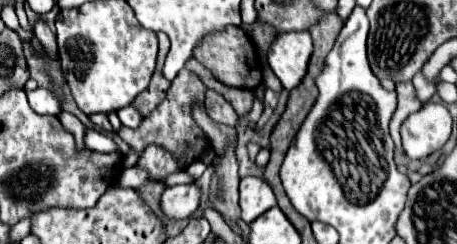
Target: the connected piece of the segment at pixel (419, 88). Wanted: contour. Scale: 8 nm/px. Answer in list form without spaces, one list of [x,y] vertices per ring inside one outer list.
[[[419,72],[419,74],[413,78],[413,86],[415,86],[415,94],[417,94],[419,102],[425,104],[425,102],[429,102],[431,96],[435,94],[435,86],[437,86],[437,82],[427,82],[427,80],[423,78],[423,74]]]

